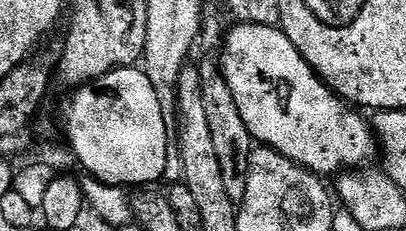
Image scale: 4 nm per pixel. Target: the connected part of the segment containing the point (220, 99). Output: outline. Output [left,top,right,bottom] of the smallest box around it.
[199,58,255,204]

